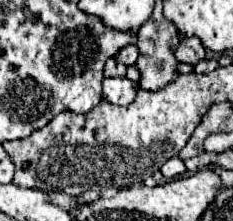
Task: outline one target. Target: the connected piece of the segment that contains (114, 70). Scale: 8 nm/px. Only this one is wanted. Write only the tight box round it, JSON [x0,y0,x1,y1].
[104,59,126,77]

